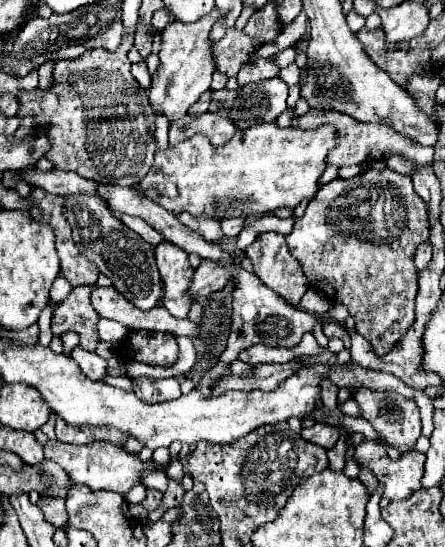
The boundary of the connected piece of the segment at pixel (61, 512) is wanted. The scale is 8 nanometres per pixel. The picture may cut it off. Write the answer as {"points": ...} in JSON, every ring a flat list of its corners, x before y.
{"points":[[42,497,38,501,38,507,44,513,46,521,52,523,54,527,64,527,66,525,68,513,64,509,64,499,60,499,60,497]]}

